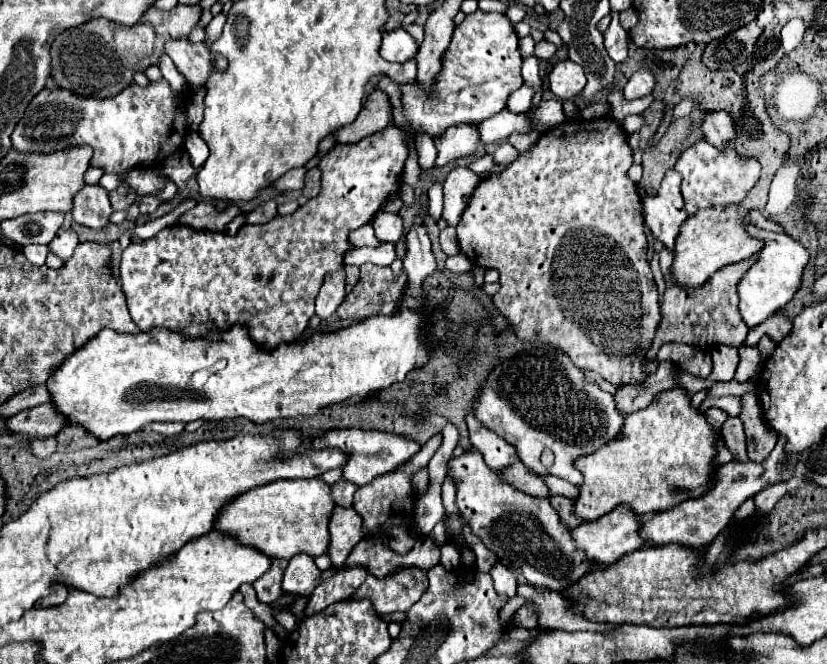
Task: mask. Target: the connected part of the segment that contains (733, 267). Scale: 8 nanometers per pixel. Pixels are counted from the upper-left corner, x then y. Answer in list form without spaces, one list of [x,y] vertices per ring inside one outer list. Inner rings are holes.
[[[757,254],[751,258],[745,258],[737,264],[729,264],[721,268],[721,272],[715,272],[701,288],[677,288],[675,284],[669,286],[661,300],[661,326],[655,334],[653,346],[649,348],[649,358],[655,358],[659,348],[669,342],[685,342],[689,346],[697,346],[701,350],[709,350],[719,344],[727,346],[741,346],[747,338],[747,324],[741,320],[739,308],[737,308],[737,284],[745,276],[745,272],[757,262]]]

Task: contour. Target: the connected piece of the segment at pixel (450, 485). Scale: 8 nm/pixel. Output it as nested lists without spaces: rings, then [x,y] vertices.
[[[448,476],[445,477],[442,492],[441,492],[442,502],[446,509],[446,515],[451,516],[455,515],[460,517],[460,512],[456,506],[456,486],[452,479]]]

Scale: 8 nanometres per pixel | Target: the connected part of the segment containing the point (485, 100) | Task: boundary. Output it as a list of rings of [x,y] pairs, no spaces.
[[[481,10],[469,14],[453,32],[453,40],[443,56],[445,62],[441,74],[437,76],[435,90],[427,94],[417,82],[401,86],[409,136],[421,130],[435,138],[449,126],[477,124],[501,112],[507,104],[509,94],[523,86],[523,58],[519,54],[517,42],[519,38],[505,14],[487,14]]]

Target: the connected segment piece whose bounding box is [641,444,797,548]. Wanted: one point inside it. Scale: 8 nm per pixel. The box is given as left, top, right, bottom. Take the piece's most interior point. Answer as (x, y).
(694, 522)

